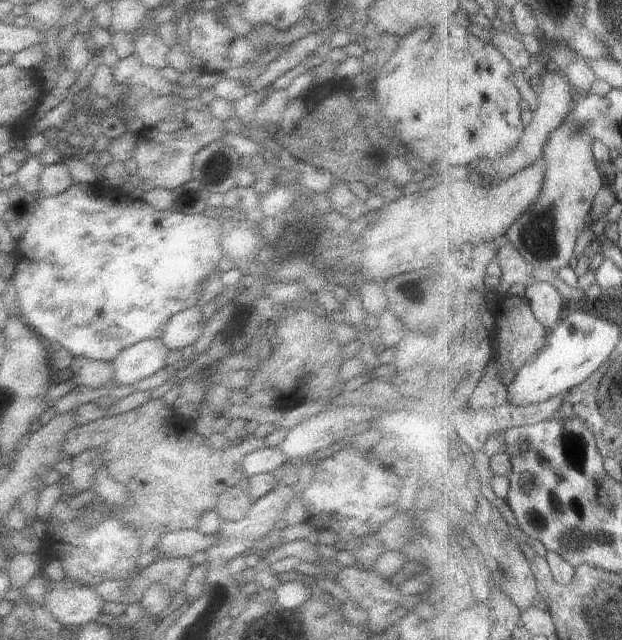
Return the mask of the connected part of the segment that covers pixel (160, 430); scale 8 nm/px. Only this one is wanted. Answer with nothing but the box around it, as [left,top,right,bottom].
[62,394,263,538]

